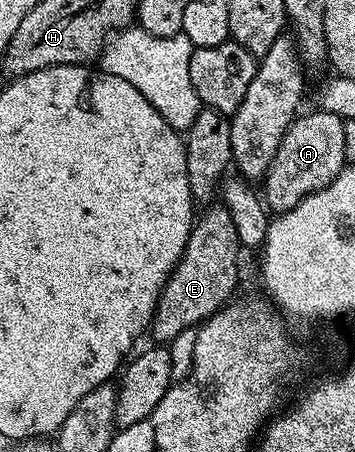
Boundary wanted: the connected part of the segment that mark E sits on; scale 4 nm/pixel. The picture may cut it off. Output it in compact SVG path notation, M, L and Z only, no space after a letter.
M217 206L213 212L204 212L201 216L199 213L186 250L170 274L152 315L150 336L156 339L153 341L157 345L167 345L178 338L178 334L195 329L233 299L232 291L240 280L240 252L242 245L227 208Z

